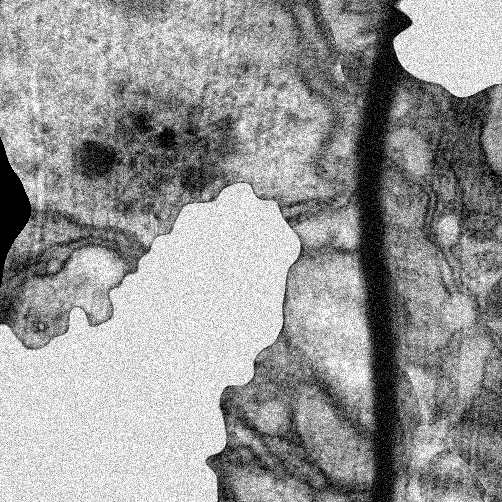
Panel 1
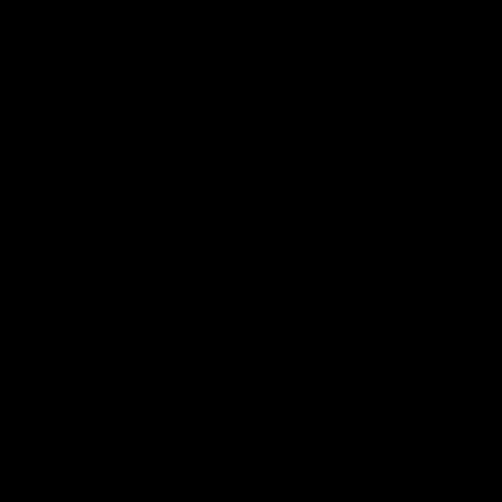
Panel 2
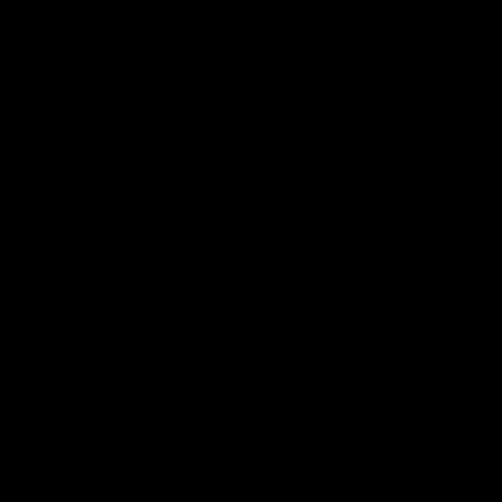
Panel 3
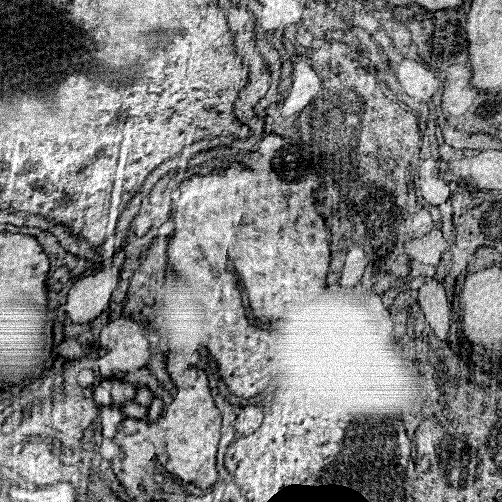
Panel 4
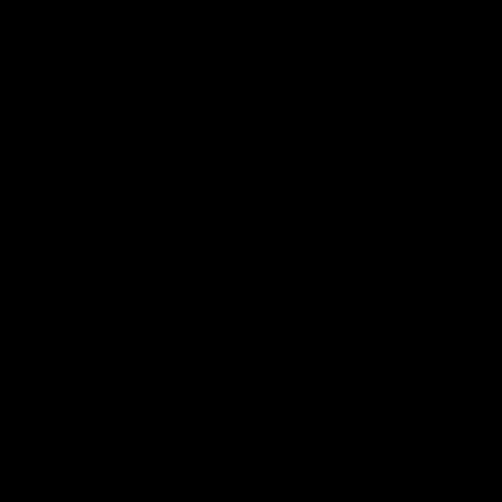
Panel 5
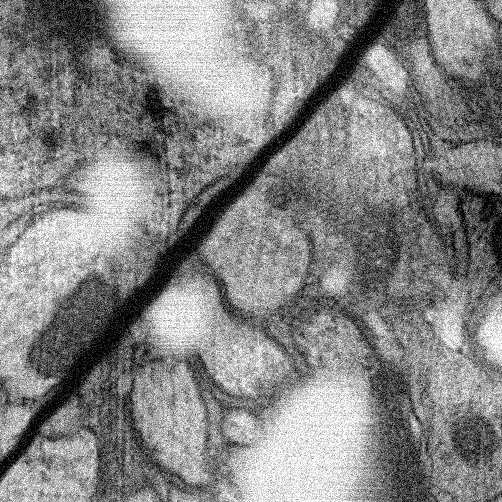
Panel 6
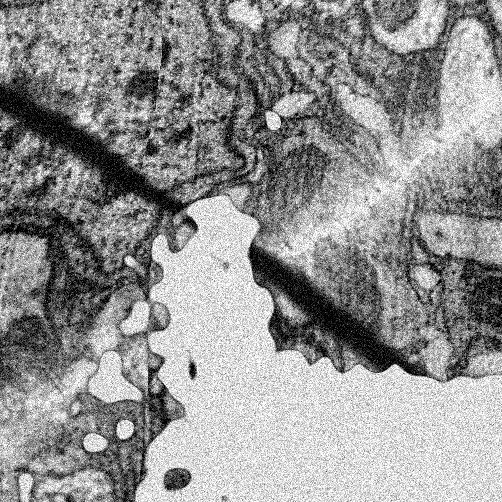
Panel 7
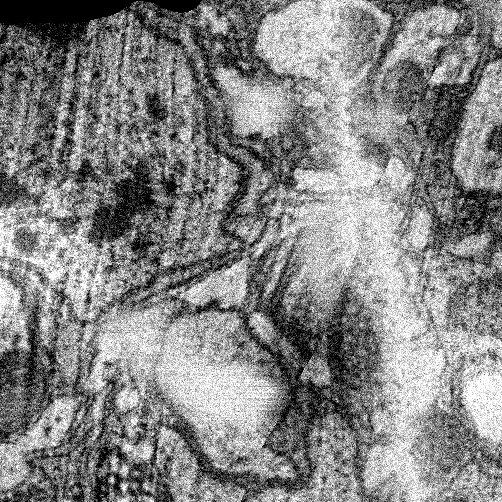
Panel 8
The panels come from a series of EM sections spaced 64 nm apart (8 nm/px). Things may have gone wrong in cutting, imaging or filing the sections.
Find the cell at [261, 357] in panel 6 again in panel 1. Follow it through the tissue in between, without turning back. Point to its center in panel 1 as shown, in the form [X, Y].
[360, 462]

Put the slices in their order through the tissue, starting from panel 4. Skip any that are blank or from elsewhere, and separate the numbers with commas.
4, 6, 7, 8, 1

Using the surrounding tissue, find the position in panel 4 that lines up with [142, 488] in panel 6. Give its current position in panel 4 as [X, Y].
[154, 496]

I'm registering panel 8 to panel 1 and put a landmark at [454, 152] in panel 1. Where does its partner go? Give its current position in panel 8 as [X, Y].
[429, 177]

